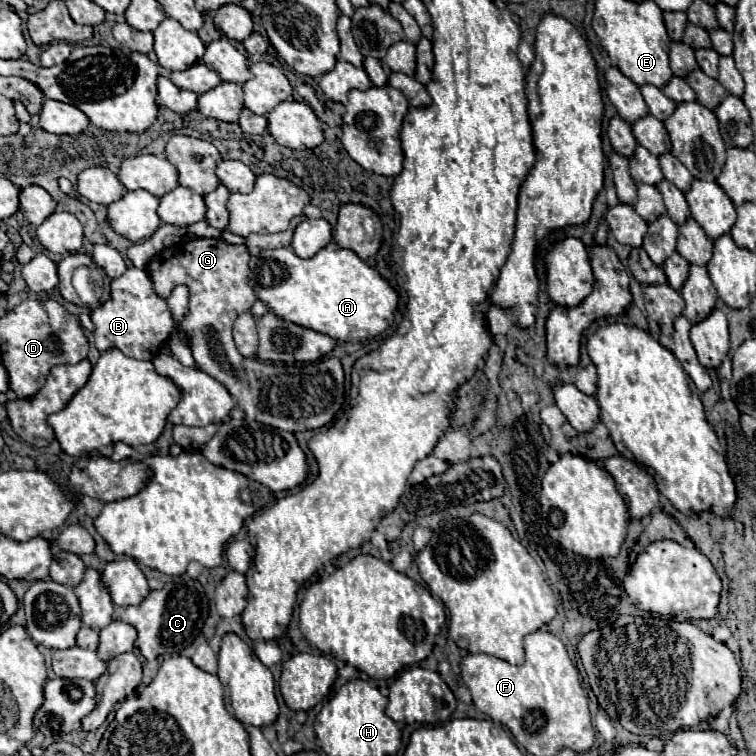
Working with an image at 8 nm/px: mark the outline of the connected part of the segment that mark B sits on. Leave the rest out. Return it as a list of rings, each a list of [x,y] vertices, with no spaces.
[[[135,267],[111,281],[111,299],[91,311],[91,321],[95,325],[95,347],[99,351],[117,347],[135,359],[153,359],[167,343],[173,329],[169,309],[155,293],[149,273]]]

